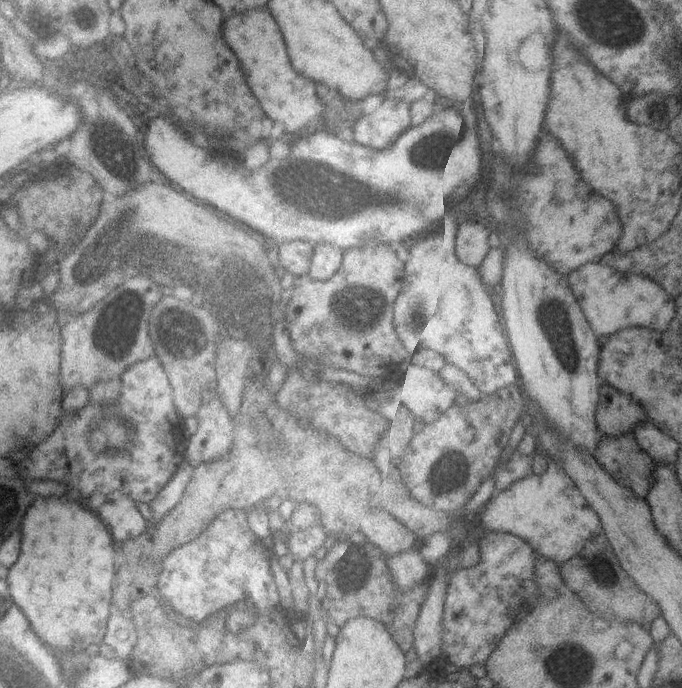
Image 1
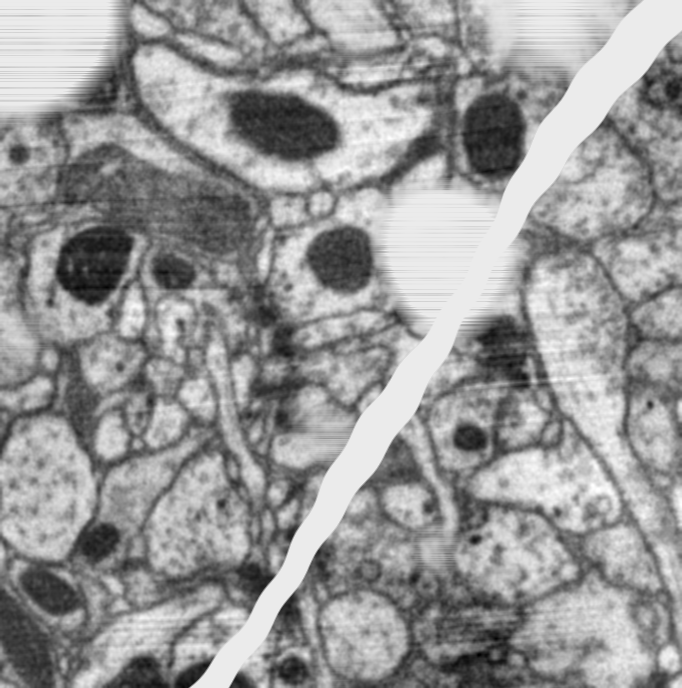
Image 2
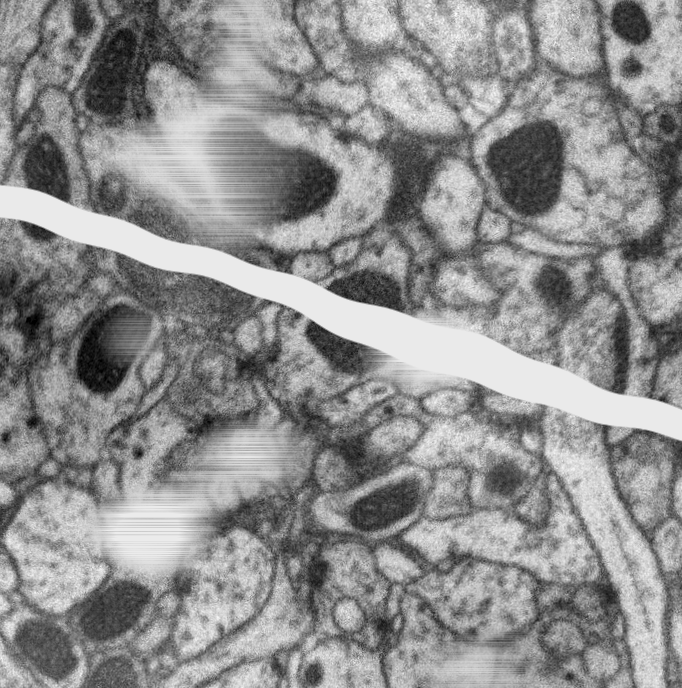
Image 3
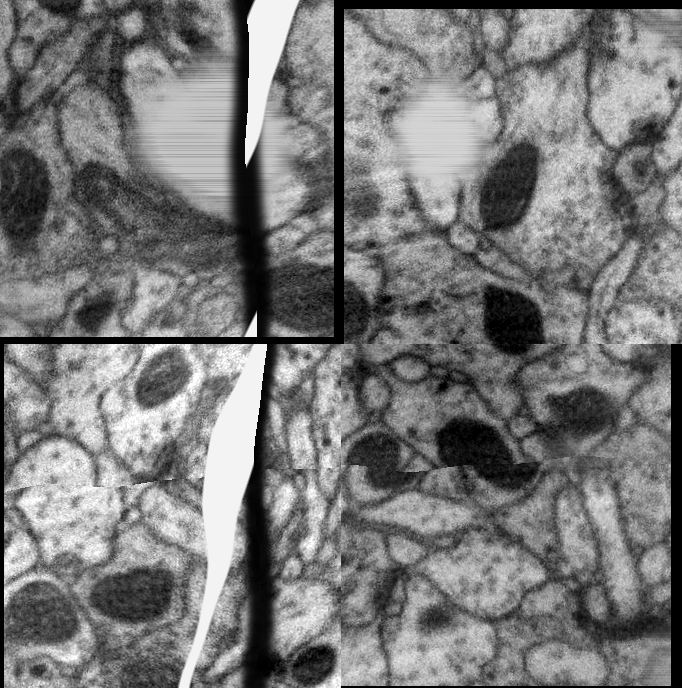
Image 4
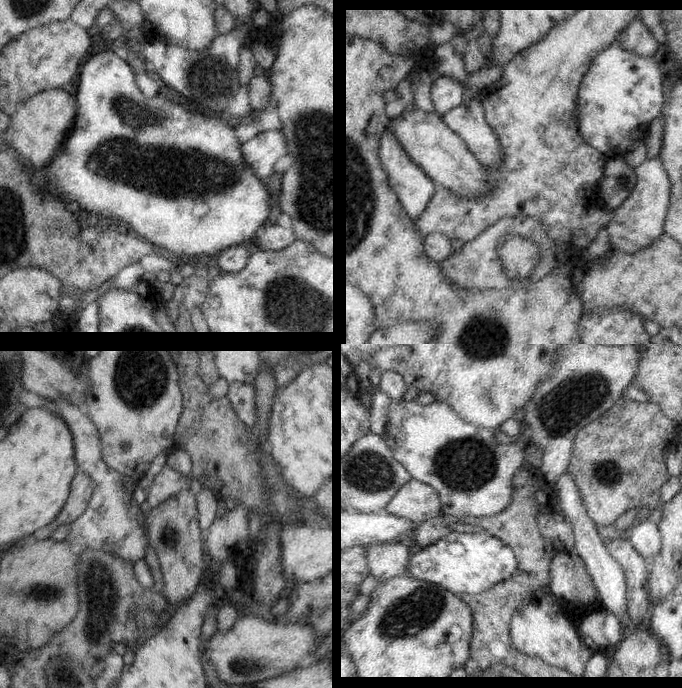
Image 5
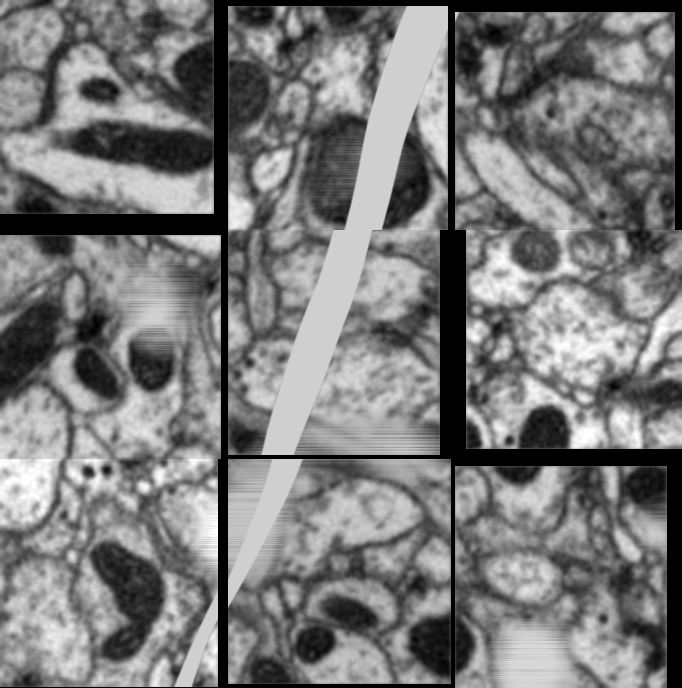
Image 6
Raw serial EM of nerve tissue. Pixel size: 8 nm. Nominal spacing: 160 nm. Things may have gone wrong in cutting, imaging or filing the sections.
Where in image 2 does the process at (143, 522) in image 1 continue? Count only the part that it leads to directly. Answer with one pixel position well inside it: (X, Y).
(113, 438)

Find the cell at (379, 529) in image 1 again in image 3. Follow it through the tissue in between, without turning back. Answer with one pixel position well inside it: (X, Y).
(392, 561)

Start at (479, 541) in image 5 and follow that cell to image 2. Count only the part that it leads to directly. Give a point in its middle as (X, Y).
(519, 555)

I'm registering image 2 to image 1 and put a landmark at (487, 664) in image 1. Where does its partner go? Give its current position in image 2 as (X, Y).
(511, 632)

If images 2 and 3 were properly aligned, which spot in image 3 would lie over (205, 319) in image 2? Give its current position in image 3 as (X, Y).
(215, 394)

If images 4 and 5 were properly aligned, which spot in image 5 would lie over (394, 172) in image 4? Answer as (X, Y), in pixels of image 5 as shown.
(373, 180)

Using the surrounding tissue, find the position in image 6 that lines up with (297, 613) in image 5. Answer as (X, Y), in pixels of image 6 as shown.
(361, 568)

